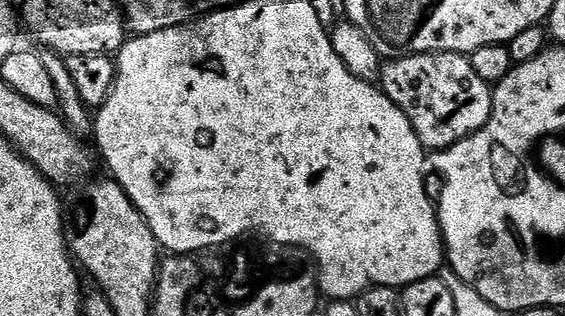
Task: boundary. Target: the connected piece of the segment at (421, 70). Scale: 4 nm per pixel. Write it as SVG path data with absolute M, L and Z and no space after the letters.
M419 53L409 57L393 57L383 62L379 88L410 119L414 131L425 150L449 149L454 143L474 135L486 127L492 115L493 86L474 72L471 60L463 53Z

